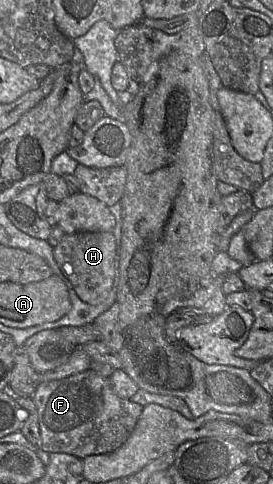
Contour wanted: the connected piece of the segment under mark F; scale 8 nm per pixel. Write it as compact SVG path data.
M91 369L38 384L32 399L38 413L39 448L48 453L71 454L79 459L118 449L133 432L144 408L131 399L118 397L110 378Z

